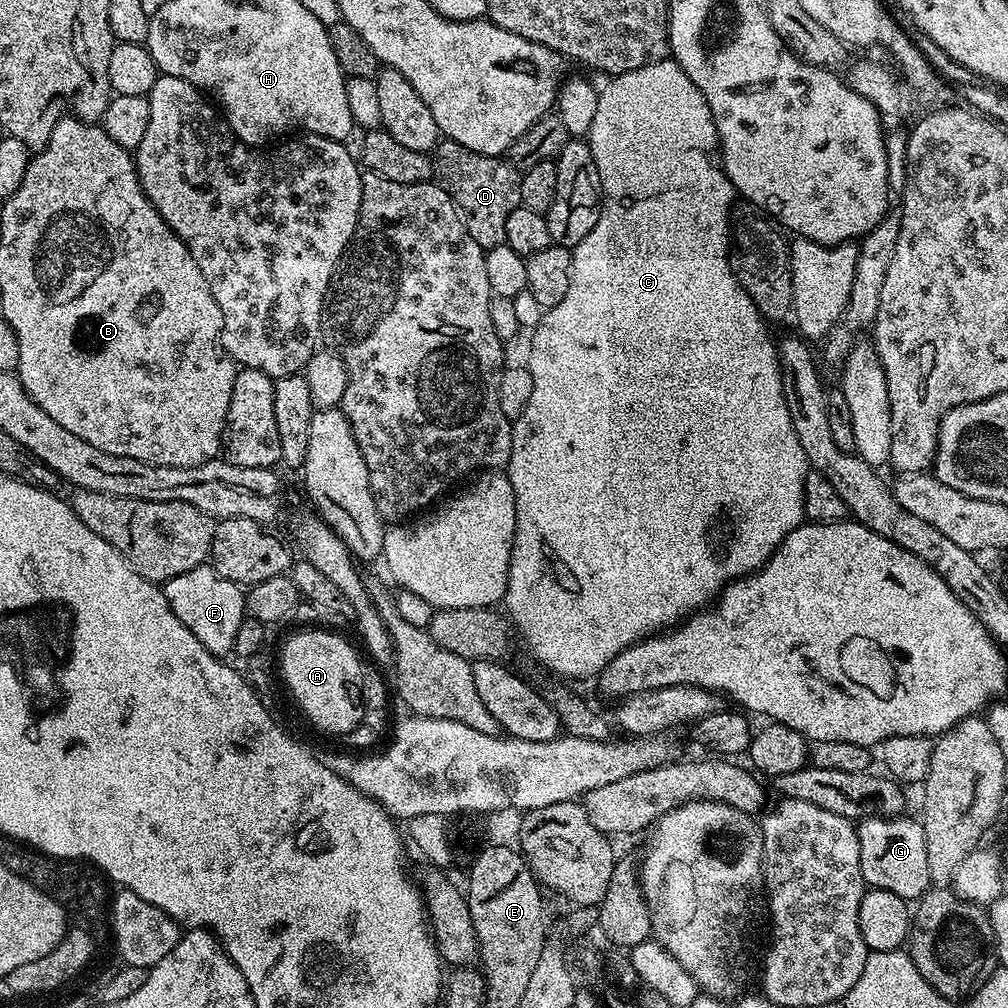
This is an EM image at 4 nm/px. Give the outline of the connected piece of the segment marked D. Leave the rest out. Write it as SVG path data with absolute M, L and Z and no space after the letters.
M444 138L434 148L432 174L435 183L446 190L470 238L474 238L480 248L497 248L504 243L506 218L510 218L510 214L521 207L522 198L522 173L511 160L504 156L478 154L474 150L466 150L466 146L458 142Z

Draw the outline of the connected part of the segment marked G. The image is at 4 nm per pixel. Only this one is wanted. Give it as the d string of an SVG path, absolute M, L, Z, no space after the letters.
M908 814L870 816L867 820L859 821L856 833L862 878L868 888L890 890L890 894L898 894L898 898L916 902L933 887L930 866L926 862L924 826L919 819L911 820Z

